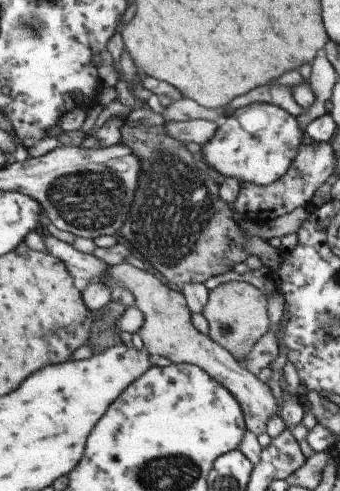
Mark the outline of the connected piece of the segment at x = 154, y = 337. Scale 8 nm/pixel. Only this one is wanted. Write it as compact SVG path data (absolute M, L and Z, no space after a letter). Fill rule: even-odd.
M129 263L110 266L108 276L101 281L117 292L123 288L131 291L135 298L135 306L145 313L145 324L140 330L139 336L143 340L144 349L151 356L164 356L175 364L191 363L200 366L236 396L238 403L243 408L243 413L245 413L246 430L255 436L265 432L267 420L273 414L277 415L277 408L279 408L269 386L249 373L239 363L236 356L233 356L226 348L193 326L193 320L191 320L193 314L181 292L169 288L165 280L152 269L139 270Z

